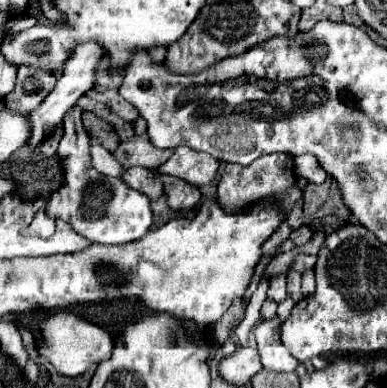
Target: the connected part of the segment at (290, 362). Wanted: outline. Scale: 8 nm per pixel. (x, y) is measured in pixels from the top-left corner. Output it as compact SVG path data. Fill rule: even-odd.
M276 316L273 320L261 320L254 330L254 333L257 333L261 364L265 370L271 372L295 372L297 358L293 358L279 340L277 336L279 325L280 319Z

